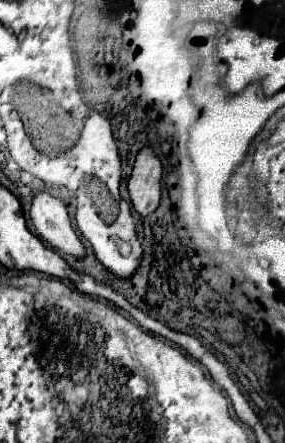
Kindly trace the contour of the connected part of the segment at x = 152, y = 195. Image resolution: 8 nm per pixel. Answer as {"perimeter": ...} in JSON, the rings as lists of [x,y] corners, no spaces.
{"perimeter":[[[144,146],[136,156],[136,164],[128,180],[128,192],[132,206],[140,216],[152,214],[160,204],[162,162],[150,146]]]}

